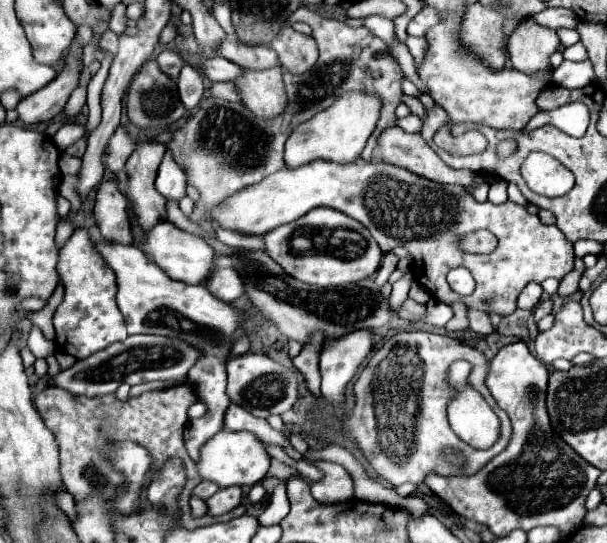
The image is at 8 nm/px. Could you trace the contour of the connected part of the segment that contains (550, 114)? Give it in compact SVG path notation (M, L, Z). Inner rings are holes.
M575 101L575 103L567 103L551 111L539 111L523 131L531 131L535 127L543 127L549 123L573 137L583 137L589 125L589 109L587 105Z

